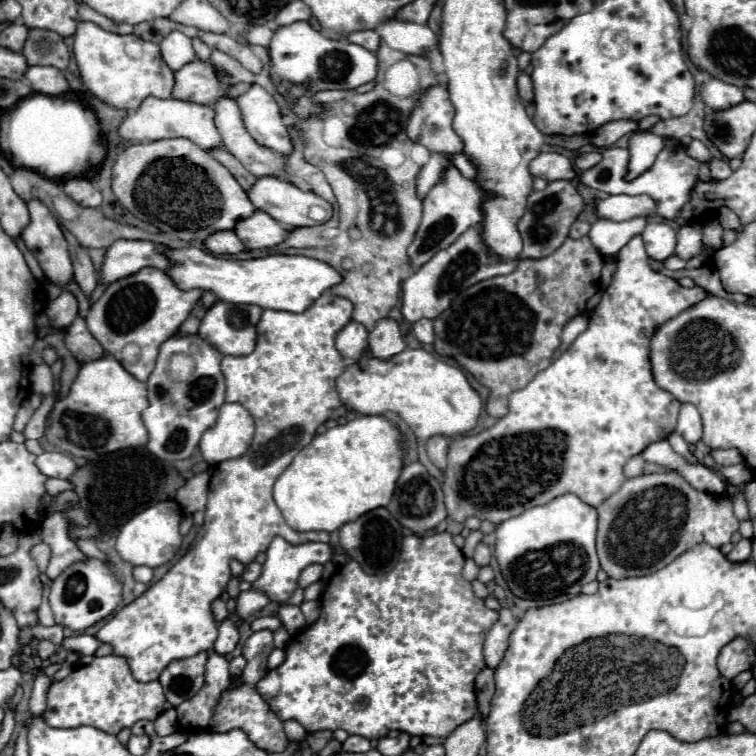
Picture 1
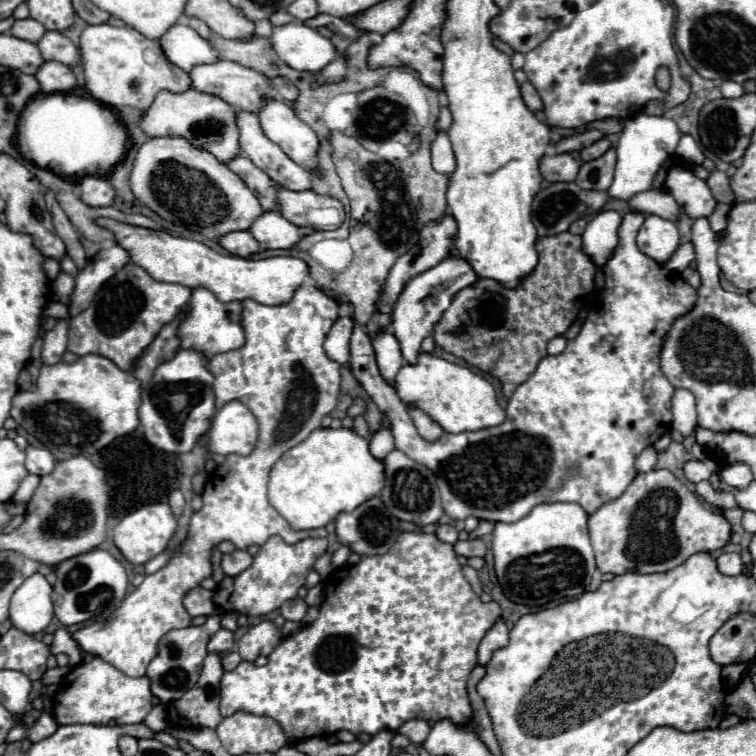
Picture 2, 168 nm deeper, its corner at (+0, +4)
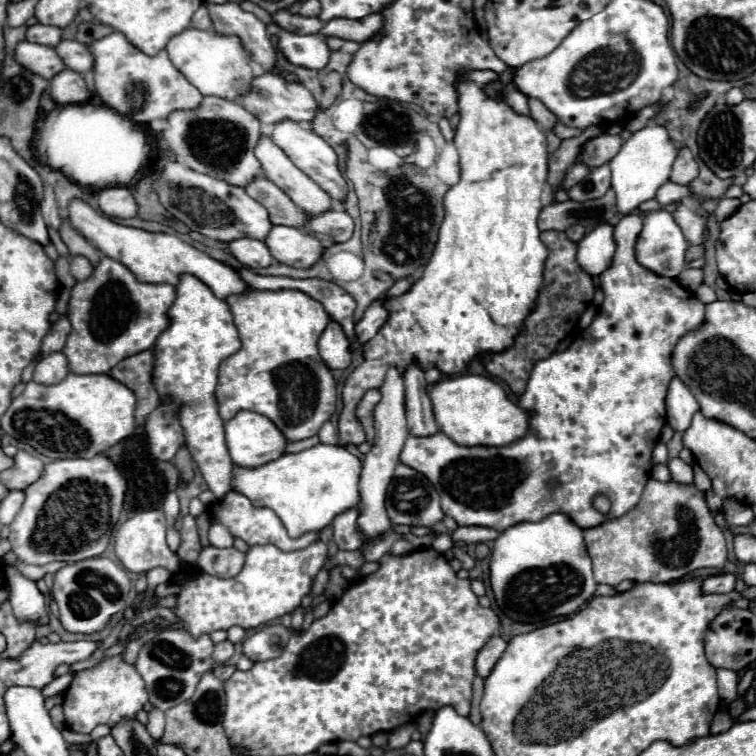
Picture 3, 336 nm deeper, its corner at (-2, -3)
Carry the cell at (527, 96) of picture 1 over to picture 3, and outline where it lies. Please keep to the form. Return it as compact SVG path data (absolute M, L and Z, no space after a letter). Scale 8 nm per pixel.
M528 99L528 105L530 105L530 117L542 127L542 129L552 129L556 125L556 115L546 109L538 99Z

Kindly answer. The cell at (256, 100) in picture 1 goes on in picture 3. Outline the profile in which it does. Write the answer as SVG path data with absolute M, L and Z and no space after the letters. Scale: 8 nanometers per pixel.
M282 121L274 125L274 133L272 133L272 141L292 159L292 163L302 169L316 185L320 185L332 199L336 201L344 201L346 193L348 193L348 183L342 177L340 169L338 169L338 157L334 153L334 149L322 139L318 137L312 129L308 129L302 123L294 123L294 121Z

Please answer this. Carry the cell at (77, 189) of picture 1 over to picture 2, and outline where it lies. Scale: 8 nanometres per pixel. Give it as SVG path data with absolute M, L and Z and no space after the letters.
M84 176L80 180L80 198L88 206L110 206L114 200L114 188L102 176Z

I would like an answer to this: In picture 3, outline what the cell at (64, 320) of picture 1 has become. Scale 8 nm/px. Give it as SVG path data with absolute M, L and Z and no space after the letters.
M54 353L54 355L44 357L36 365L32 379L40 385L54 385L54 383L60 383L68 373L70 373L70 369L68 369L66 357L62 353Z

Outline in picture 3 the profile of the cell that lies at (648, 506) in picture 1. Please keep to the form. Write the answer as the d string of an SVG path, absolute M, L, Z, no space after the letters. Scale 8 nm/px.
M650 479L650 483L646 483L644 487L638 507L628 511L622 519L606 521L598 527L584 529L584 541L592 559L594 579L596 583L606 585L618 585L624 579L630 579L634 583L672 583L702 567L724 567L728 557L724 533L710 515L704 493L694 485L682 485L674 481L660 483L656 479Z

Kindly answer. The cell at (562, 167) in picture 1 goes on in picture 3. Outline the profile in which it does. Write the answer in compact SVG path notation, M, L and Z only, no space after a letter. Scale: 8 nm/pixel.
M574 163L574 165L570 167L570 171L566 173L566 179L562 181L562 187L564 187L564 189L574 187L574 185L580 183L588 173L590 173L590 169L588 169L584 163Z

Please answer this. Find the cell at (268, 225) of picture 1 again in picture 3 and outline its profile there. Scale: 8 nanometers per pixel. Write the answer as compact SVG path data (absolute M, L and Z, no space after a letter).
M284 225L272 227L266 245L270 247L270 253L274 255L276 261L298 269L312 267L322 257L324 251L322 243L308 231Z

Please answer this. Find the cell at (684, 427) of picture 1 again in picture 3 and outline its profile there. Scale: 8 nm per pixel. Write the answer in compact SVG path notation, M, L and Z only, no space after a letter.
M674 377L666 395L666 421L674 431L686 431L690 427L692 415L698 411L698 401L682 383L680 377Z

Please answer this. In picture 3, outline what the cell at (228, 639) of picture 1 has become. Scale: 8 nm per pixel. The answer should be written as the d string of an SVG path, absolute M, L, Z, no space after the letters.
M222 641L214 645L214 661L216 663L226 663L234 655L234 645L230 641Z

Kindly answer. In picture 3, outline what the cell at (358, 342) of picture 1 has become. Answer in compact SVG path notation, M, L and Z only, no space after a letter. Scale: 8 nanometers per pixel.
M330 321L318 339L318 351L330 369L346 369L350 365L350 341L338 323Z

